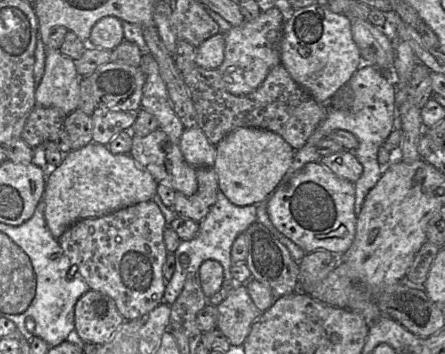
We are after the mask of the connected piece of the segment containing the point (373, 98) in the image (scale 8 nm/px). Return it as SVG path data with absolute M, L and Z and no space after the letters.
M361 65L347 84L354 94L354 100L350 108L334 109L326 106L325 118L316 127L306 144L302 148L295 150L292 164L280 184L285 184L305 164L320 161L321 155L317 152L317 143L321 139L328 137L336 129L351 132L357 137L359 144L356 149L349 151L353 151L353 154L363 167L361 176L354 182L354 212L358 217L367 193L376 185L386 170L386 167L382 167L378 163L378 151L394 129L395 85L392 79L388 78L384 72L372 65Z

